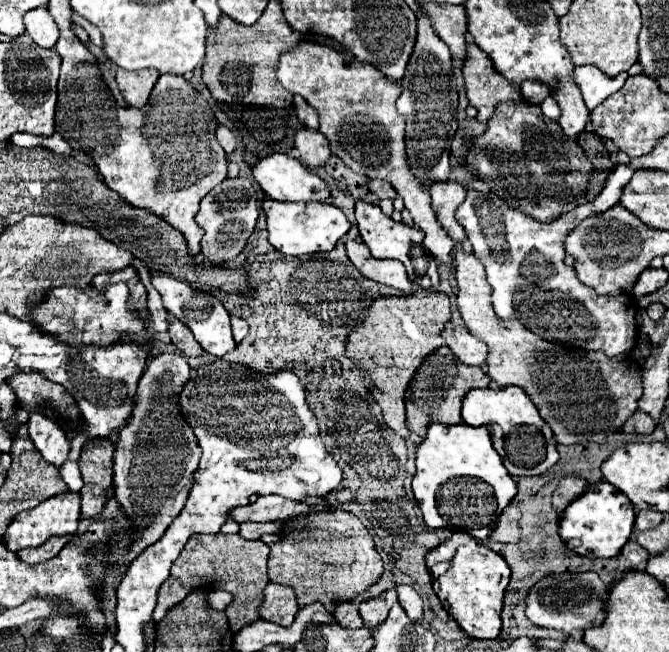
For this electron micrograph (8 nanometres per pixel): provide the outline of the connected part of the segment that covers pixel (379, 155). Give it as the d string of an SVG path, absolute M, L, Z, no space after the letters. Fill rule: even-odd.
M300 42L294 50L282 52L276 70L278 82L292 94L300 94L310 106L320 114L320 132L328 138L332 154L340 156L348 168L368 178L386 180L394 186L398 196L404 200L404 208L412 214L414 224L424 232L426 252L442 262L448 270L454 270L452 248L454 242L438 222L434 208L430 204L430 194L424 190L424 184L412 174L406 146L404 146L404 124L396 110L396 100L402 94L400 80L394 82L386 78L378 68L356 58L346 58L326 46Z

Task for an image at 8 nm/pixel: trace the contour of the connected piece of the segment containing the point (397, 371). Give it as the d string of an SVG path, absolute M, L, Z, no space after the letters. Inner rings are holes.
M420 290L412 296L382 296L374 300L364 324L348 336L346 356L364 374L366 386L380 404L386 424L402 438L408 438L410 434L406 428L404 394L420 362L436 348L444 346L440 332L450 318L450 302L442 292Z

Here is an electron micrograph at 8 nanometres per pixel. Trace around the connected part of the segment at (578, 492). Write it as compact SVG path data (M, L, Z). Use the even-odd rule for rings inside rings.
M566 476L560 480L554 496L552 496L552 506L556 512L560 510L566 510L566 504L572 502L572 498L576 496L582 496L584 492L588 490L586 482L582 478L576 478L576 476Z

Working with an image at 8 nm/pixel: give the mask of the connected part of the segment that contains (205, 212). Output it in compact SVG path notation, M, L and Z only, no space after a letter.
M226 178L222 184L212 188L202 198L200 212L196 216L198 226L204 228L204 238L200 244L202 256L214 264L224 264L226 260L236 258L256 230L258 204L258 192L254 190L250 178Z

